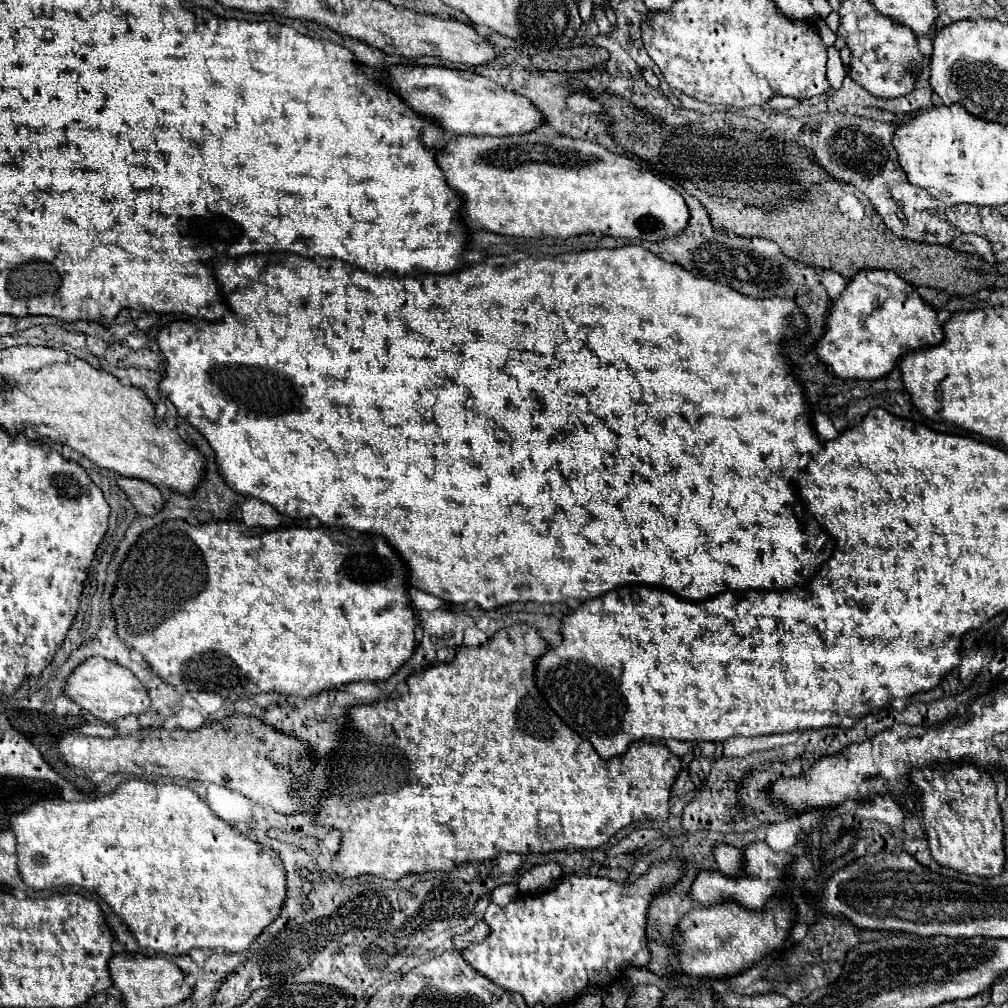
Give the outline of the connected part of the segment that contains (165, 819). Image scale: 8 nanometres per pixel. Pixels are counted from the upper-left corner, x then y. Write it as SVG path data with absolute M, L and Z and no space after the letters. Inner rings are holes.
M138 779L121 782L115 790L101 794L99 798L89 801L65 801L59 804L35 804L31 808L23 808L23 812L11 816L11 830L17 838L17 866L21 880L33 890L50 889L51 886L80 886L85 890L95 892L101 900L105 900L113 912L123 920L129 932L135 936L141 948L151 948L159 954L179 956L187 954L189 948L209 948L213 952L243 952L251 946L257 934L271 924L283 904L285 898L285 868L281 858L267 846L261 846L237 832L217 818L191 790L175 786L175 784L160 784L143 782Z

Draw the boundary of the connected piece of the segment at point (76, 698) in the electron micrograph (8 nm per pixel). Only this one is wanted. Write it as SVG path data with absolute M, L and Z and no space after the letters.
M93 656L87 658L83 664L79 664L67 678L65 686L63 686L63 694L75 702L79 708L91 712L95 718L103 720L103 722L113 722L117 718L129 716L129 714L141 714L147 710L149 706L149 698L147 692L143 688L143 684L123 666L109 662L105 658Z

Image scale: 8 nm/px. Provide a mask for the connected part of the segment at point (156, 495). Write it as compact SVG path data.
M117 478L117 486L127 494L129 502L135 506L139 514L153 516L163 508L163 494L157 486L137 478Z

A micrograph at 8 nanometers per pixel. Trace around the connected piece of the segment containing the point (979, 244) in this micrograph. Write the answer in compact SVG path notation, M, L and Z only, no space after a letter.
M963 234L963 236L957 236L955 240L951 240L949 246L955 248L955 250L959 250L959 252L977 254L979 258L991 254L991 244L989 244L985 238L975 236L975 234Z

